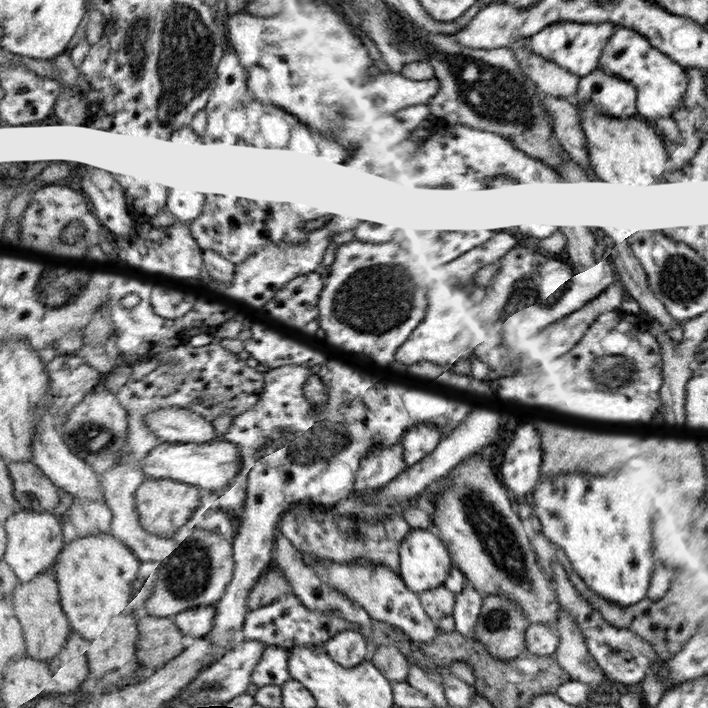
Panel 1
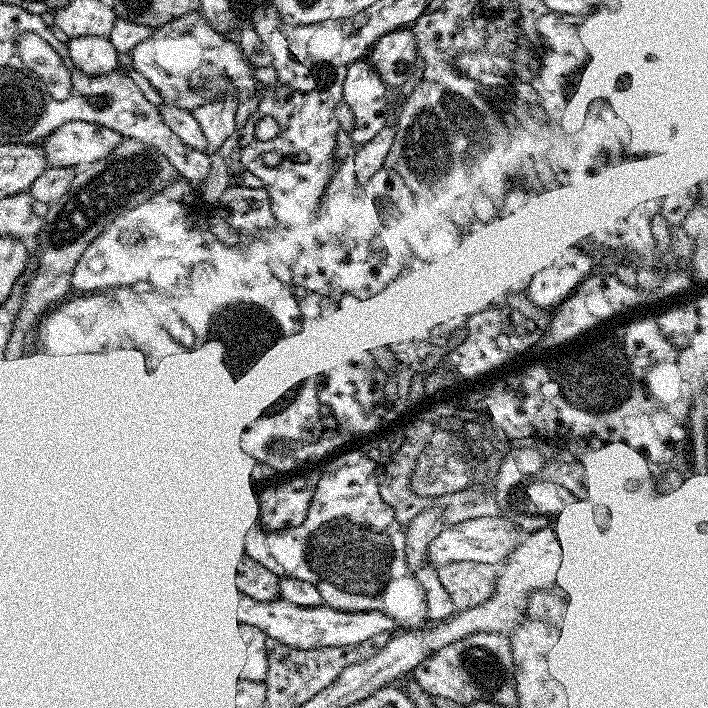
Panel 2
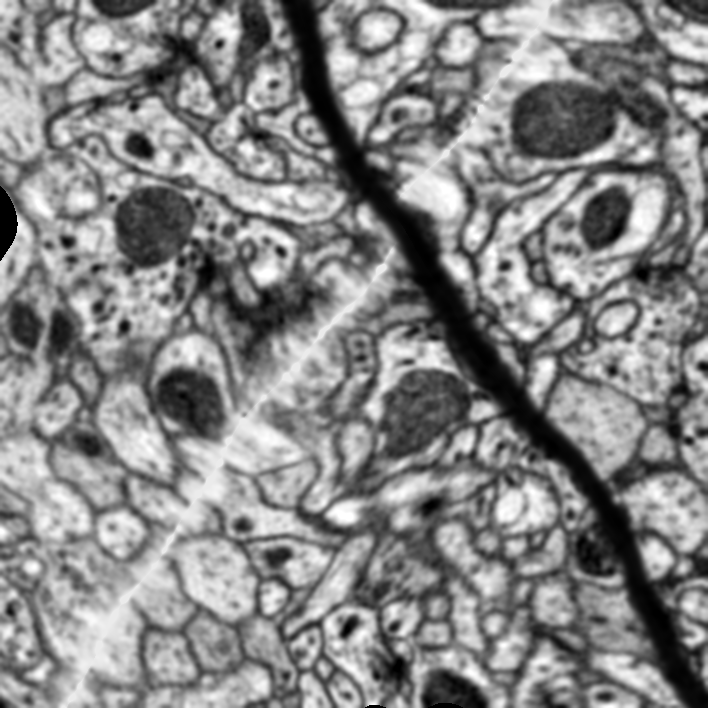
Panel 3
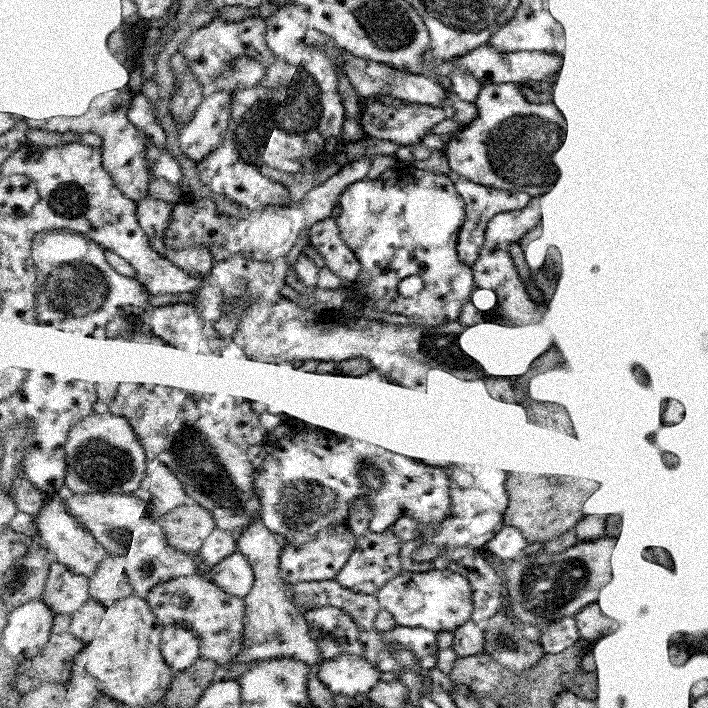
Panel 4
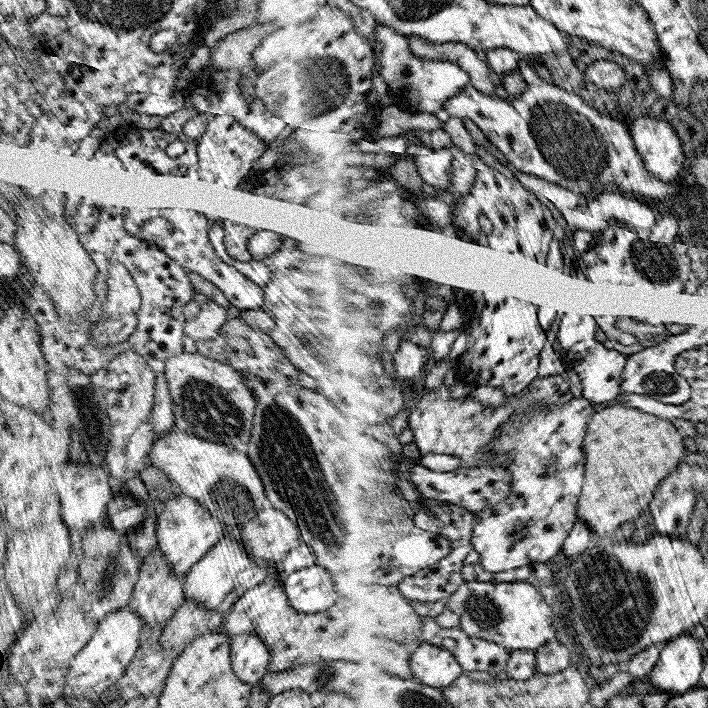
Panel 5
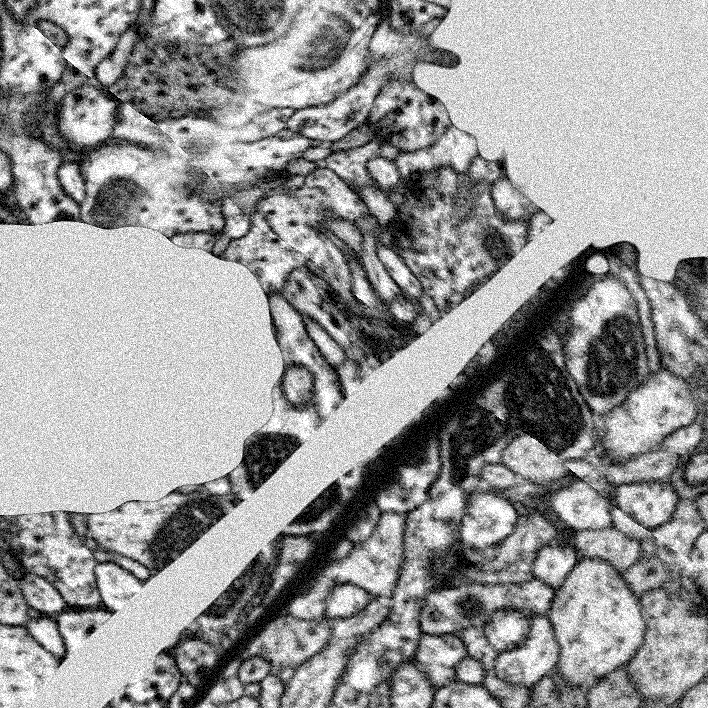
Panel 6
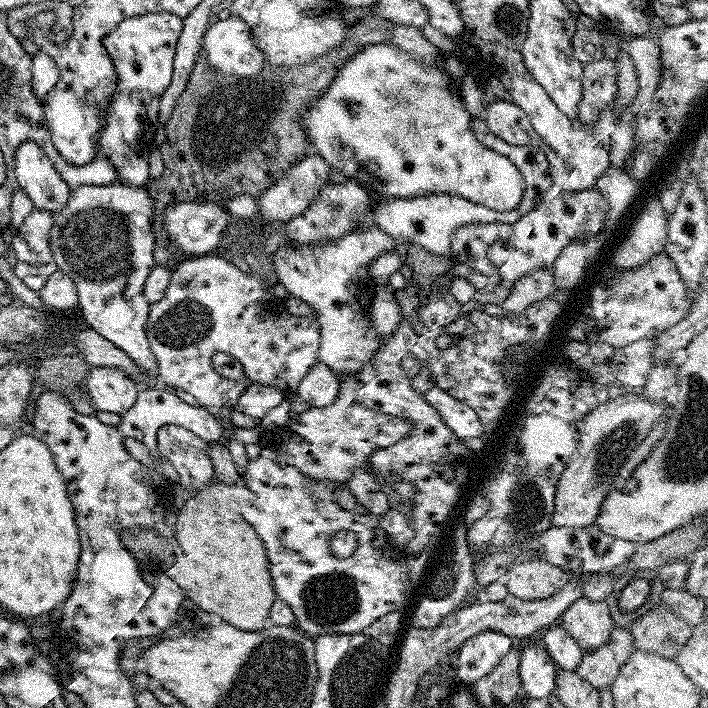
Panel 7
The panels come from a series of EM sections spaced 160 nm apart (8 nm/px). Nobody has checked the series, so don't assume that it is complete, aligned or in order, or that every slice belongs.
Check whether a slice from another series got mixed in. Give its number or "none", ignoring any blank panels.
none

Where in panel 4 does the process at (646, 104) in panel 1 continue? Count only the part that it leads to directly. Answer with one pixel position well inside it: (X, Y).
(547, 21)

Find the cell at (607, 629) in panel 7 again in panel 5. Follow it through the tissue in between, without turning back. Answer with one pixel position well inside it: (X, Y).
(190, 535)

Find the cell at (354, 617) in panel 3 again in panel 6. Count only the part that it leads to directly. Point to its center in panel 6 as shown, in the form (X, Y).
(435, 653)

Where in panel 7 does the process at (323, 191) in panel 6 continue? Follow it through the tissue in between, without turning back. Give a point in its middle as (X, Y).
(325, 449)

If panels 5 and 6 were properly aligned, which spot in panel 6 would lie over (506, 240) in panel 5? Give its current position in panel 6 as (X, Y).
(320, 215)

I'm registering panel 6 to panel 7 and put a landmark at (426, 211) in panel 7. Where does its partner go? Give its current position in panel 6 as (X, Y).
(347, 109)

